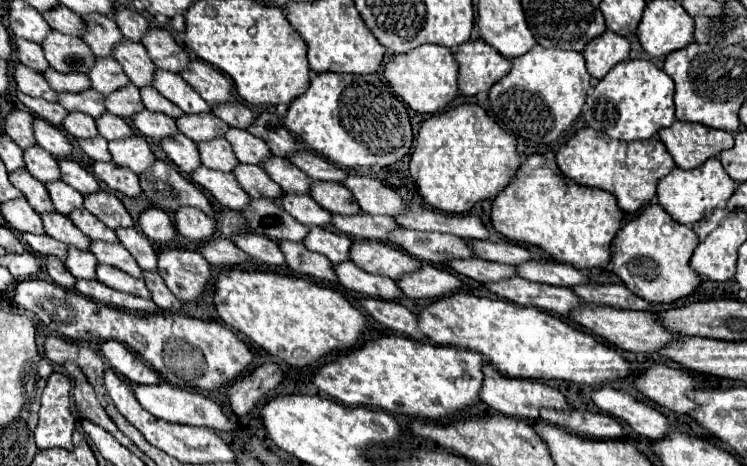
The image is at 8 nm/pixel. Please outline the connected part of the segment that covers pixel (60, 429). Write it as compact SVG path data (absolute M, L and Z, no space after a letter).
M54 372L42 392L42 406L38 426L34 430L34 440L38 450L66 448L72 450L72 432L76 418L70 404L72 382L66 374Z

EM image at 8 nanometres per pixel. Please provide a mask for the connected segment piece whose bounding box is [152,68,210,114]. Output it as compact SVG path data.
M156 68L152 88L156 88L162 96L172 100L186 114L200 114L210 110L210 106L202 100L202 96L196 94L188 84L184 84L184 80L174 72Z

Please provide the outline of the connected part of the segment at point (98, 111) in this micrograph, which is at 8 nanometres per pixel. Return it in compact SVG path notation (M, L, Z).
M88 88L86 92L72 92L72 94L58 94L58 104L62 104L66 110L84 112L92 118L98 118L104 114L104 96L100 92Z

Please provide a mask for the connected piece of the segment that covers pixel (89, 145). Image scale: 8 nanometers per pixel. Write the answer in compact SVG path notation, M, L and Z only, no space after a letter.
M102 136L96 138L88 138L88 140L78 140L80 148L92 158L92 160L102 160L102 162L110 162L108 150L106 150L106 140Z

